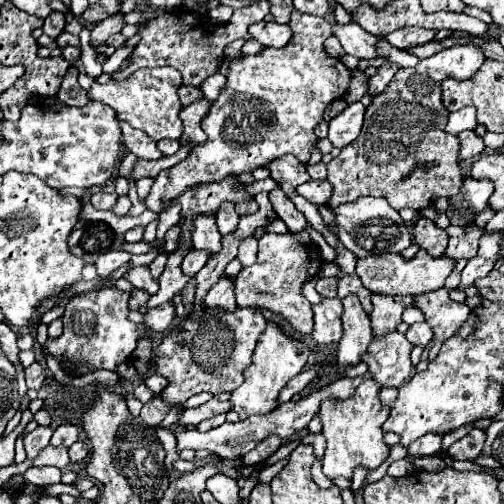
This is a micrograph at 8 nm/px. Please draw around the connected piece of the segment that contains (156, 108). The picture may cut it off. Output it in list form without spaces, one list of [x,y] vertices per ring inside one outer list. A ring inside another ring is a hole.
[[[143,68],[143,70],[135,70],[125,80],[111,80],[109,86],[93,82],[87,96],[89,96],[89,100],[111,106],[119,120],[131,124],[137,130],[143,130],[147,136],[151,136],[157,142],[163,138],[179,140],[183,134],[183,124],[179,118],[183,104],[177,94],[181,84],[183,84],[181,74],[177,70],[171,70],[171,68],[147,70],[147,68]]]

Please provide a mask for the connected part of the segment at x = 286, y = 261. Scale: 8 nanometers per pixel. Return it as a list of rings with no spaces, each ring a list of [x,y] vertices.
[[[267,232],[263,238],[259,238],[257,264],[243,268],[235,276],[237,306],[267,308],[267,310],[287,318],[297,332],[311,334],[311,330],[313,330],[313,310],[311,310],[311,304],[303,298],[301,286],[303,286],[305,280],[317,276],[319,266],[321,266],[319,252],[317,252],[317,248],[311,242],[307,232],[299,232],[299,234],[289,232],[285,236]]]

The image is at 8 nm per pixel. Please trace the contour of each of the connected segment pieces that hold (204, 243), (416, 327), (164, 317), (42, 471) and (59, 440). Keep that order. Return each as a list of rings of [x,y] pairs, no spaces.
[[[201,214],[201,216],[193,218],[191,244],[197,250],[211,250],[213,254],[219,252],[221,234],[215,226],[215,216],[213,214]]]
[[[421,322],[421,324],[411,324],[409,330],[405,332],[407,340],[413,344],[413,346],[421,346],[423,350],[431,344],[433,340],[433,330],[429,328],[427,322]]]
[[[165,302],[157,308],[151,308],[143,316],[143,324],[149,332],[165,332],[175,318],[175,308],[171,302]]]
[[[53,466],[29,468],[29,470],[25,472],[25,482],[27,482],[27,484],[37,484],[39,488],[57,484],[59,480],[61,480],[61,470],[59,470],[59,468],[53,468]]]
[[[61,424],[61,426],[55,428],[49,444],[69,448],[73,442],[77,442],[77,438],[79,438],[79,430],[77,430],[75,424]]]

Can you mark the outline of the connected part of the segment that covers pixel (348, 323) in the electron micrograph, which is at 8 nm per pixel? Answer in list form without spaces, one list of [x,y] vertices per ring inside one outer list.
[[[349,294],[343,302],[343,338],[337,348],[337,362],[339,370],[345,370],[347,366],[359,364],[363,352],[367,350],[373,330],[369,322],[369,314],[363,310],[363,306],[357,302],[355,294]]]

